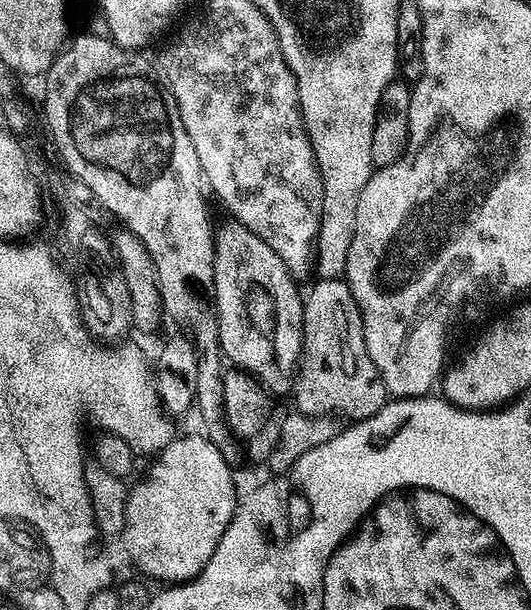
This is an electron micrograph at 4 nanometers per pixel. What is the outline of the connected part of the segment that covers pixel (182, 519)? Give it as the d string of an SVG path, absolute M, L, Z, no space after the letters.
M204 435L174 436L173 442L156 454L154 461L157 462L150 467L149 474L128 490L125 499L125 553L146 573L146 578L165 581L161 583L184 583L203 571L237 510L239 496L233 482L234 470Z

